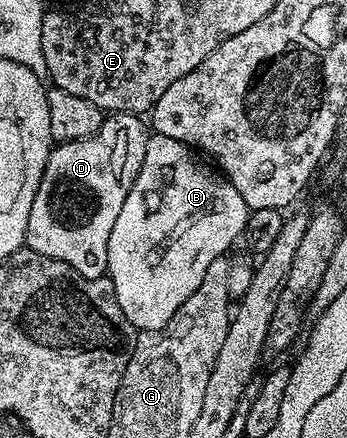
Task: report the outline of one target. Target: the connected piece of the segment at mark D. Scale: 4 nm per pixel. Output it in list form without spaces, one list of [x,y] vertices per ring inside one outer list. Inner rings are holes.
[[[112,113],[88,139],[53,146],[30,209],[26,243],[31,250],[70,265],[87,279],[105,278],[110,235],[148,149],[150,131],[140,119],[136,113]]]

